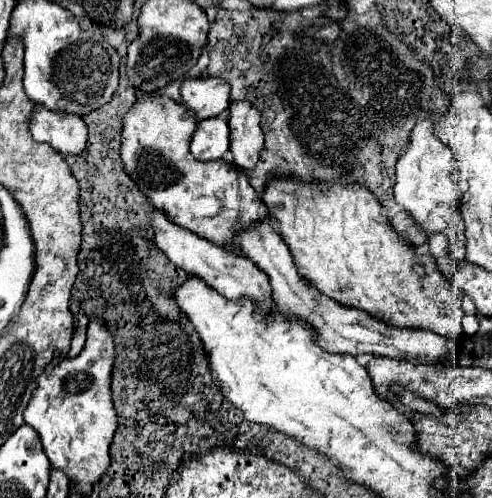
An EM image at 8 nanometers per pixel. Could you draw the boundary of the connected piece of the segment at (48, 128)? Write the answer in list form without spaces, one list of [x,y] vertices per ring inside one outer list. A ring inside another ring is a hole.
[[[40,104],[34,106],[30,132],[36,142],[46,142],[64,156],[80,154],[88,140],[88,128],[80,116],[52,112]]]

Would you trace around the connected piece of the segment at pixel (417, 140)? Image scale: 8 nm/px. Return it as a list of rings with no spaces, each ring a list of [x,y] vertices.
[[[430,116],[412,130],[410,144],[396,164],[394,198],[428,236],[444,232],[448,236],[448,252],[452,260],[466,262],[466,226],[460,212],[462,190],[458,186],[458,166],[450,148],[432,134],[432,124],[436,118],[438,116]]]

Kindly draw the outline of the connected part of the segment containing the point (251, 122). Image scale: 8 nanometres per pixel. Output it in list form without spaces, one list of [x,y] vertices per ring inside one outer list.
[[[232,102],[228,112],[230,150],[234,164],[242,170],[252,170],[256,166],[256,148],[262,148],[264,144],[260,112],[246,102]]]

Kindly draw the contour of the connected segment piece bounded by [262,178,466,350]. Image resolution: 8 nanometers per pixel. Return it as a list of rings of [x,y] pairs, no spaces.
[[[272,178],[262,196],[264,204],[270,208],[270,216],[274,216],[274,220],[280,224],[280,236],[286,240],[286,246],[292,252],[298,272],[302,272],[302,276],[306,276],[306,280],[310,280],[318,292],[330,296],[332,300],[338,300],[338,304],[364,310],[392,328],[426,328],[430,332],[446,336],[448,340],[454,340],[460,350],[460,342],[466,338],[462,330],[462,300],[458,290],[438,272],[436,260],[430,254],[416,256],[412,252],[412,246],[402,242],[400,234],[394,232],[390,222],[382,218],[382,206],[374,194],[362,184],[340,186],[334,182],[330,188],[322,186],[322,190],[318,190],[318,196],[314,190],[318,190],[318,186],[308,182]]]

